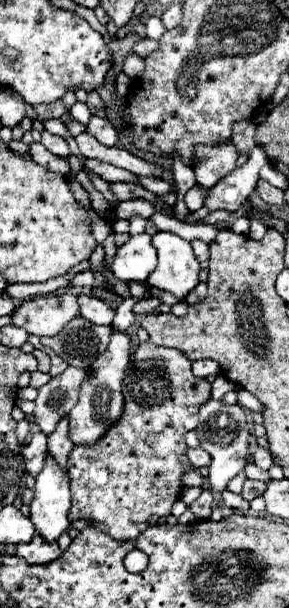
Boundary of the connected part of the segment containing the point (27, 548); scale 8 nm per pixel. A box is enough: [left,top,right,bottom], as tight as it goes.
[16,532,62,564]

